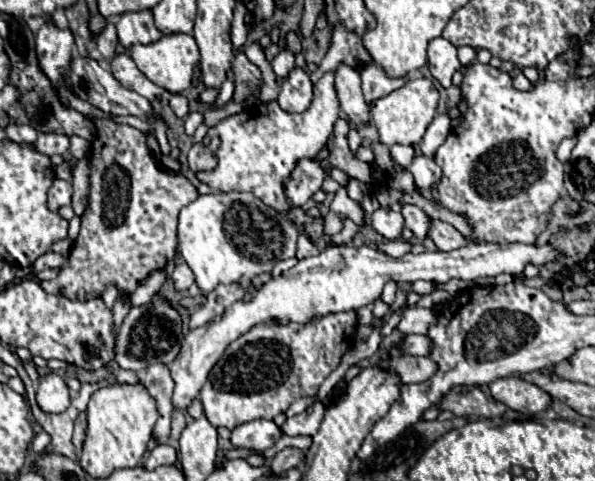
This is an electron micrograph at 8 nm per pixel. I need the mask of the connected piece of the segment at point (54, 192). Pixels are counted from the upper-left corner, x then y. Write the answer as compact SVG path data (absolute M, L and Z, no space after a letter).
M56 178L50 192L48 192L48 206L50 210L58 210L60 206L68 206L70 204L70 196L72 196L72 184L68 180L60 180Z

